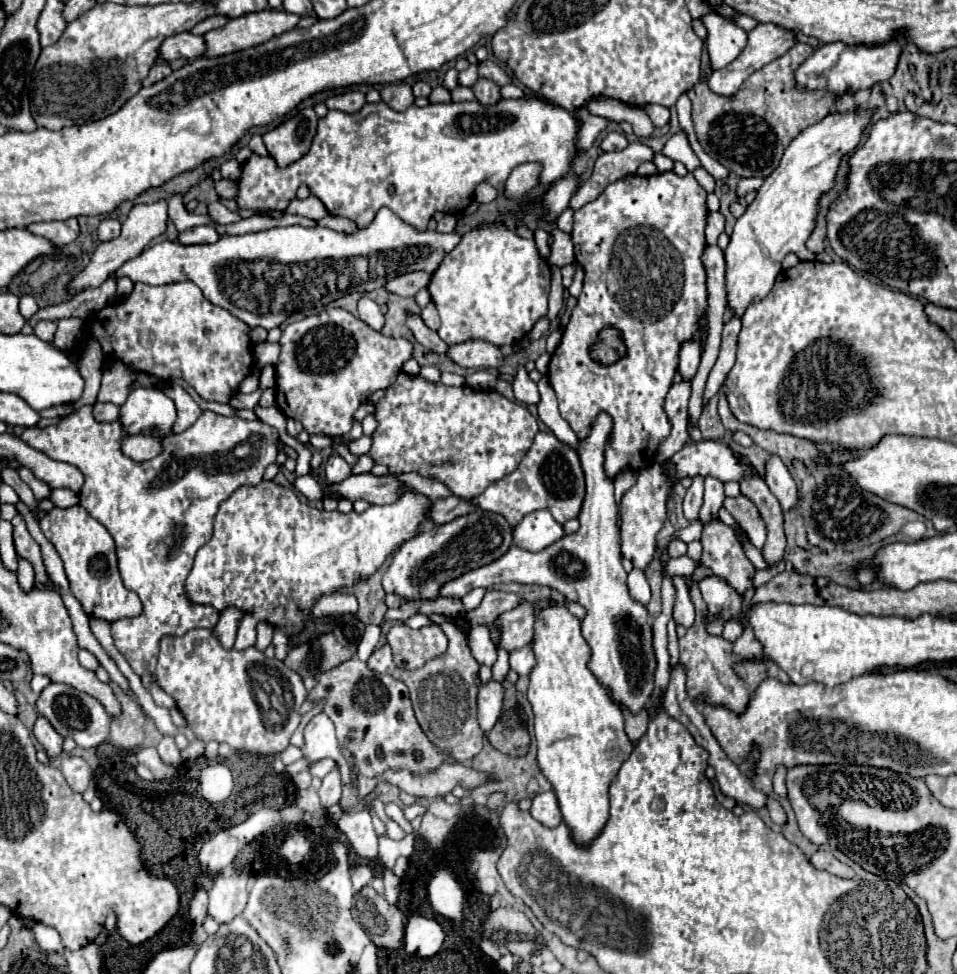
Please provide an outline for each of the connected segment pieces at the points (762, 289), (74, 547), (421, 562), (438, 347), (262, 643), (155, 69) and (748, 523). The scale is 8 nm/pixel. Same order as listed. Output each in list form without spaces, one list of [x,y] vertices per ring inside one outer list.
[[[854,108],[848,112],[832,112],[826,118],[822,118],[820,122],[804,128],[786,148],[784,158],[780,162],[780,166],[764,180],[762,188],[756,192],[754,202],[746,208],[744,216],[738,218],[734,232],[730,236],[730,244],[724,250],[726,256],[726,290],[728,290],[728,306],[734,310],[734,314],[744,314],[744,310],[748,308],[748,304],[752,302],[760,302],[774,286],[774,280],[778,276],[778,272],[782,270],[782,260],[788,252],[796,252],[800,256],[800,260],[814,260],[816,256],[812,252],[806,250],[806,240],[812,234],[812,230],[816,228],[816,216],[818,216],[818,208],[820,208],[820,196],[826,194],[828,190],[832,190],[834,180],[836,180],[836,172],[840,166],[840,160],[854,152],[854,148],[858,146],[862,132],[866,130],[868,122],[872,118],[872,110],[862,110],[862,108]]]
[[[72,506],[66,510],[52,508],[40,520],[40,528],[60,554],[70,590],[88,616],[114,622],[120,618],[134,618],[142,614],[142,602],[138,594],[122,584],[114,538],[82,506]]]
[[[474,510],[466,516],[458,516],[444,526],[436,526],[430,532],[414,536],[392,558],[390,568],[384,574],[384,590],[400,594],[406,600],[436,598],[440,582],[458,578],[460,574],[486,566],[508,552],[512,546],[512,528],[500,514]]]
[[[408,316],[408,328],[412,330],[414,338],[426,346],[428,350],[436,352],[436,354],[446,354],[448,352],[448,344],[440,340],[440,336],[434,330],[428,330],[428,326],[424,326],[424,322],[420,322],[420,316]]]
[[[258,622],[256,624],[258,626],[258,640],[256,640],[256,648],[258,650],[266,650],[266,646],[272,642],[272,632],[274,632],[274,628],[268,624],[268,622]]]
[[[164,63],[162,65],[154,64],[150,69],[147,77],[142,81],[142,85],[144,87],[151,86],[154,82],[158,82],[158,80],[162,80],[166,76],[169,76],[172,73],[172,69],[168,63]]]
[[[738,496],[738,498],[726,498],[724,500],[724,508],[734,516],[734,520],[746,530],[750,542],[762,550],[764,546],[764,538],[766,538],[766,530],[764,530],[764,522],[756,510],[756,506],[746,498],[746,496]]]

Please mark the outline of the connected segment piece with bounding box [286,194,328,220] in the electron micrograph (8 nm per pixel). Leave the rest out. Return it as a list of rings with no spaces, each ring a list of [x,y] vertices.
[[[308,196],[306,200],[298,200],[294,198],[286,210],[292,210],[292,214],[298,214],[298,216],[306,216],[306,218],[312,218],[312,220],[320,220],[328,214],[326,206],[316,198],[316,196]]]

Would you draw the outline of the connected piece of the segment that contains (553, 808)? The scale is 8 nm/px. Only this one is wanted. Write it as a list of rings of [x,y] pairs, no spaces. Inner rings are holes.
[[[544,792],[544,794],[536,794],[536,798],[532,800],[532,808],[530,814],[534,820],[542,822],[546,828],[554,828],[562,822],[560,818],[560,808],[556,802],[554,792]]]

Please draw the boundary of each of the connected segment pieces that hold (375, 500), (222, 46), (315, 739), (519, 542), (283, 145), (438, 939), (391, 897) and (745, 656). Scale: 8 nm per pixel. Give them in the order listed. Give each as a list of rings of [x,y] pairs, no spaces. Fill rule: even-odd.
[[[360,474],[360,476],[348,476],[340,486],[328,486],[324,490],[324,496],[330,496],[332,492],[338,492],[344,498],[350,498],[352,502],[362,498],[370,504],[392,504],[396,502],[404,492],[410,492],[412,488],[400,482],[396,476],[374,476],[374,474]]]
[[[262,10],[262,12],[228,20],[226,26],[218,30],[210,30],[206,34],[206,46],[208,46],[206,56],[214,58],[214,56],[224,56],[246,48],[254,48],[258,44],[268,42],[274,36],[280,36],[296,28],[298,20],[300,16],[280,10]]]
[[[320,712],[320,714],[312,716],[312,720],[308,722],[308,726],[304,730],[302,754],[310,764],[314,764],[322,758],[346,762],[346,758],[342,756],[342,752],[338,748],[338,740],[336,740],[336,734],[334,734],[332,720],[326,714]]]
[[[536,510],[526,514],[514,526],[514,544],[528,552],[540,552],[564,536],[564,528],[548,514],[548,510]]]
[[[306,108],[272,132],[266,132],[262,140],[274,162],[284,168],[300,160],[310,150],[310,144],[316,136],[316,124],[318,116],[312,108]]]
[[[410,916],[404,936],[404,950],[408,954],[430,958],[440,952],[442,942],[444,942],[444,932],[436,920],[424,916]]]
[[[384,870],[384,886],[386,886],[384,898],[390,904],[396,904],[398,902],[398,896],[400,896],[400,878],[396,878],[392,872],[386,872]]]
[[[746,624],[742,636],[734,642],[734,656],[742,658],[742,660],[752,660],[752,662],[762,662],[764,660],[764,652],[762,652],[762,644],[756,640],[752,628]]]

